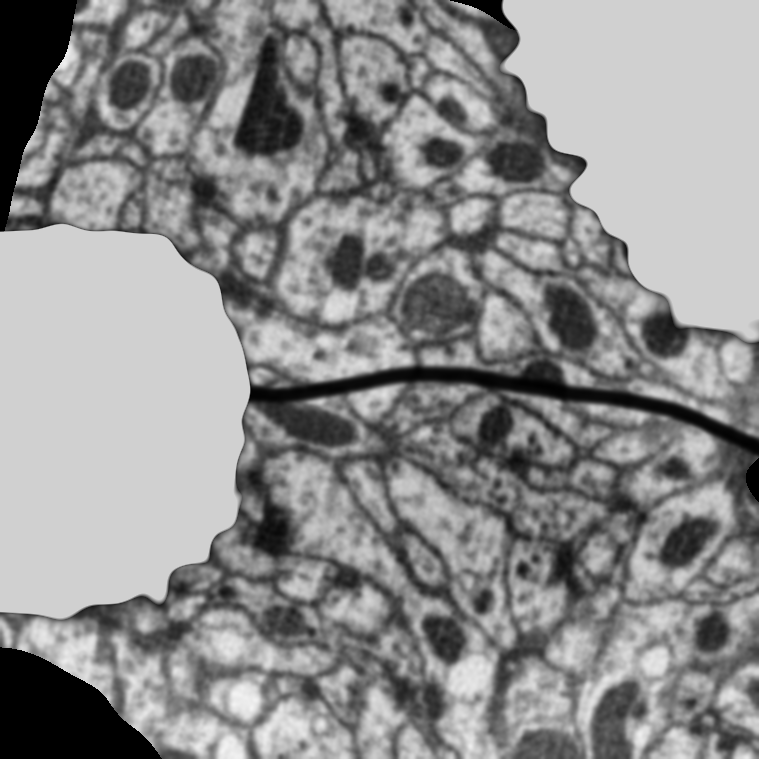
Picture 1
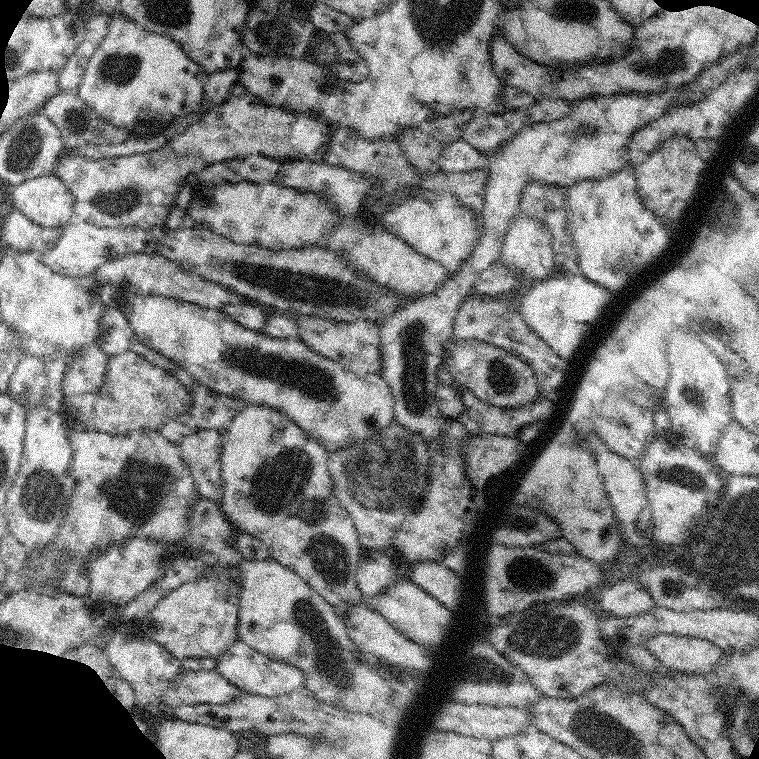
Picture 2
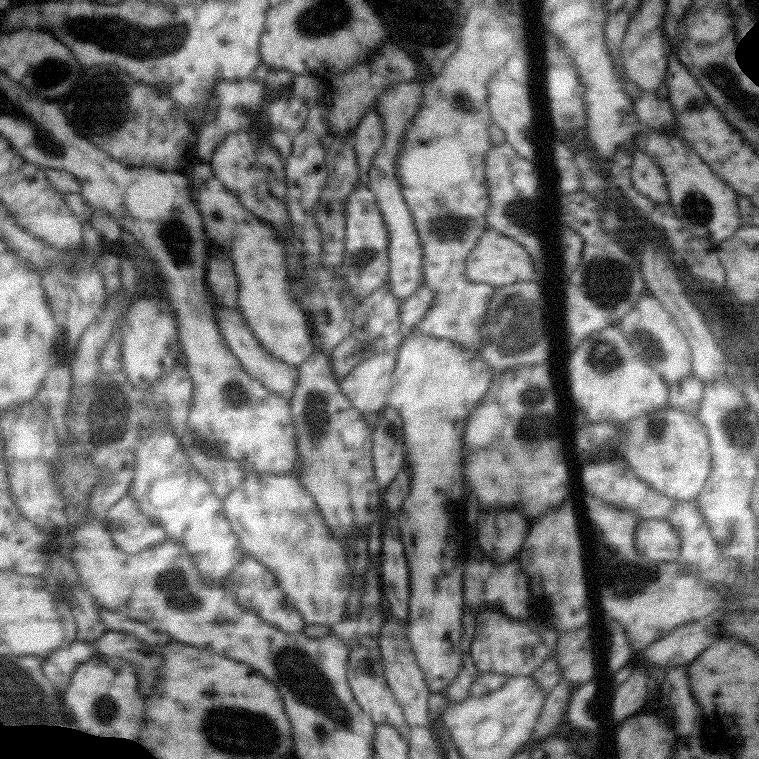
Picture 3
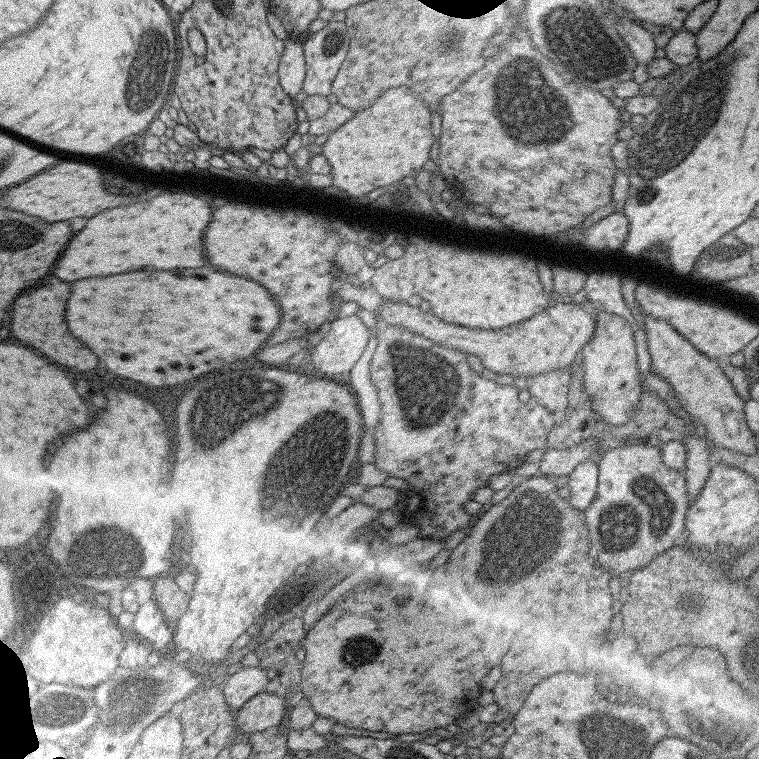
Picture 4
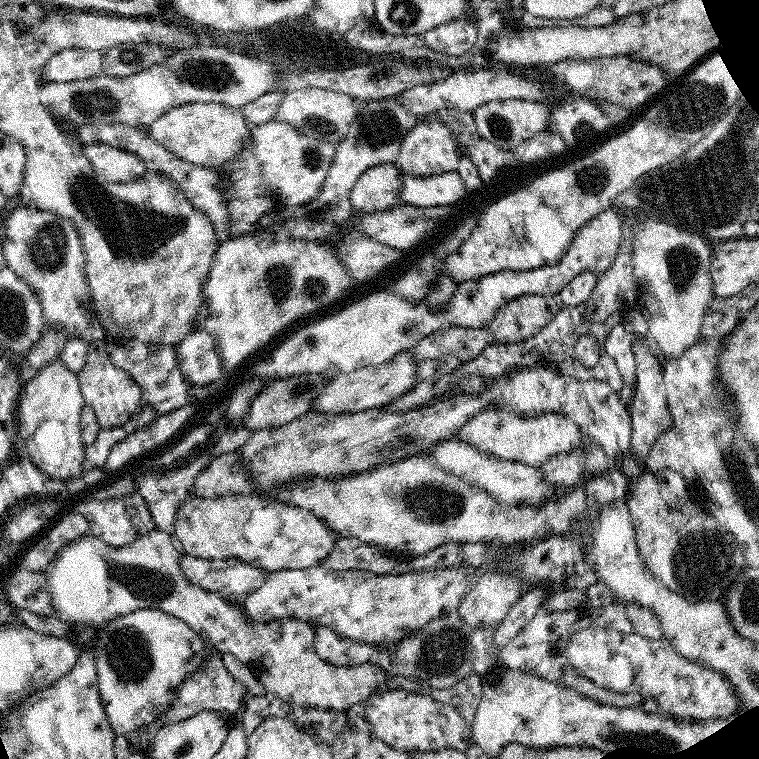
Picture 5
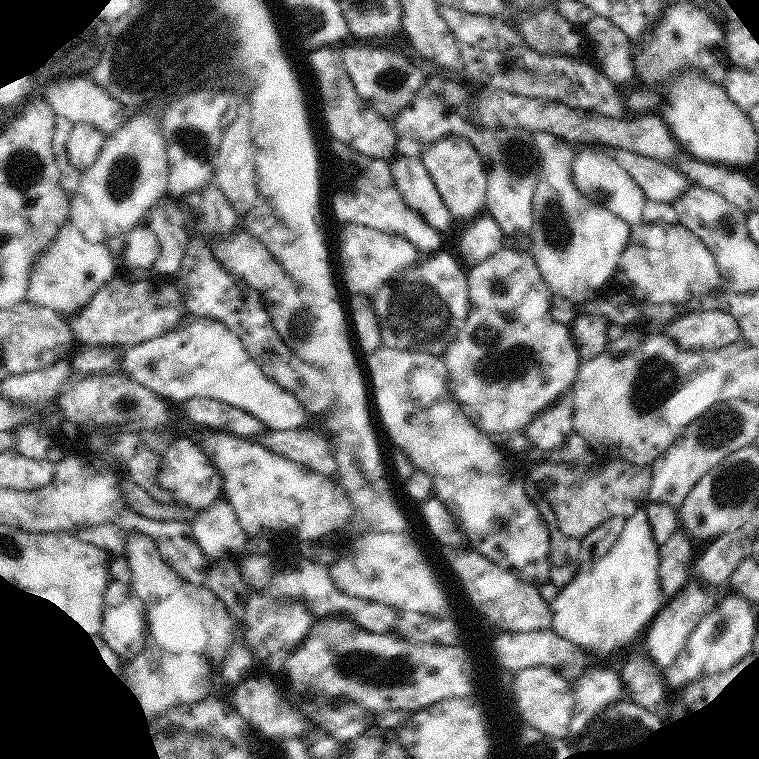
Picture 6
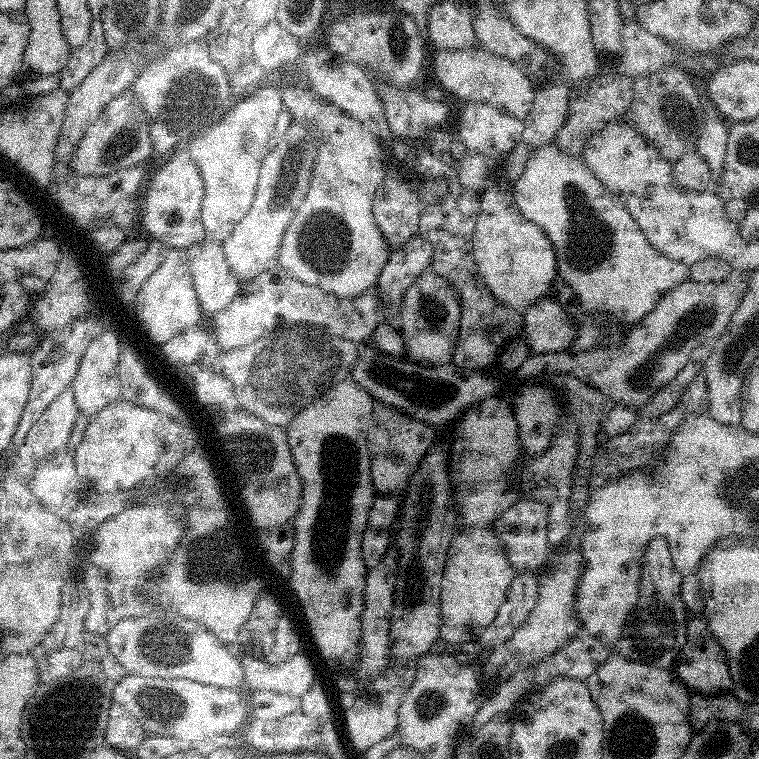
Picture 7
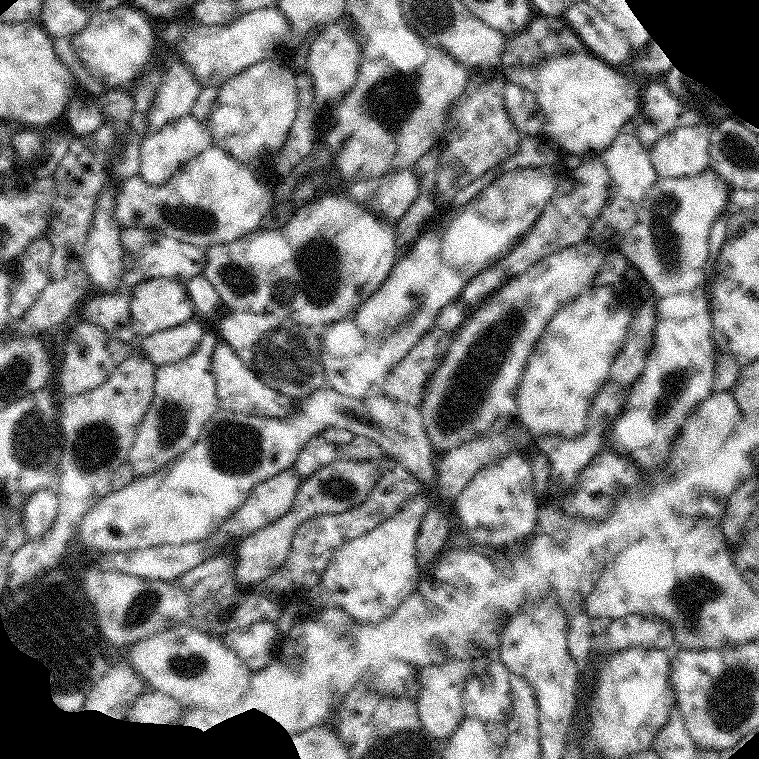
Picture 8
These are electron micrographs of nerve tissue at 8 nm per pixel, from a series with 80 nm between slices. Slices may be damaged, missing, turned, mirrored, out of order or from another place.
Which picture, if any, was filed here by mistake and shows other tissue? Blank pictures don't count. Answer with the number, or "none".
4

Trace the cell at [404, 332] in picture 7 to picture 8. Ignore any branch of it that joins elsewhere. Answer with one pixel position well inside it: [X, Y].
[338, 484]

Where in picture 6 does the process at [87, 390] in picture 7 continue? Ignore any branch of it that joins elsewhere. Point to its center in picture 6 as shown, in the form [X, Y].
[603, 179]

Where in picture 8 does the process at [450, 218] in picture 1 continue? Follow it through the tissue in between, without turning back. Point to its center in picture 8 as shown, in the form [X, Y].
[208, 302]

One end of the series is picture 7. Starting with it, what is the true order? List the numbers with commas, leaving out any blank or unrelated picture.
7, 2, 8, 6, 1, 3, 5

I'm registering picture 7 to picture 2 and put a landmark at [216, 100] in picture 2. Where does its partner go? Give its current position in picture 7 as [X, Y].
[567, 656]

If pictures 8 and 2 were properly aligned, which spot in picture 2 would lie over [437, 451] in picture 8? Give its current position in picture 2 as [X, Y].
[414, 303]

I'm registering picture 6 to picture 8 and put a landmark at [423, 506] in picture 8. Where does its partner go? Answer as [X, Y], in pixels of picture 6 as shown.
[281, 420]

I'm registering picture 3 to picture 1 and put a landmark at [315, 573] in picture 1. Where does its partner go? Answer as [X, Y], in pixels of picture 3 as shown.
[170, 399]

